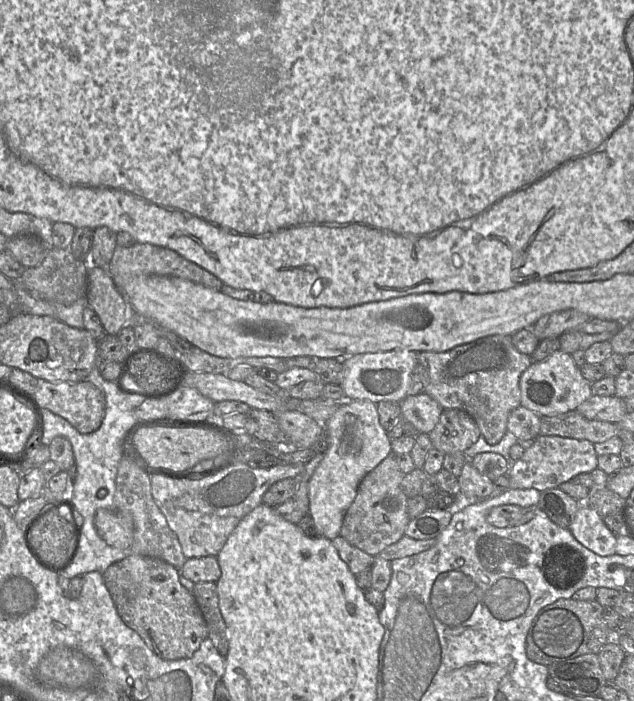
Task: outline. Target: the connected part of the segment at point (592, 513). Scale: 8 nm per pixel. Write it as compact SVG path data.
M580 503L569 530L583 546L600 556L616 554L617 535L604 523L603 517L585 503Z

